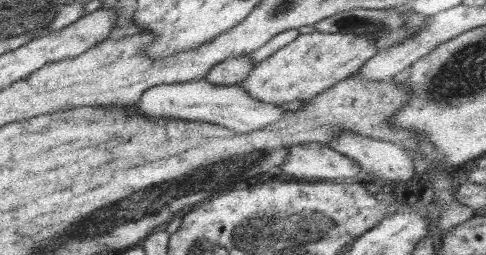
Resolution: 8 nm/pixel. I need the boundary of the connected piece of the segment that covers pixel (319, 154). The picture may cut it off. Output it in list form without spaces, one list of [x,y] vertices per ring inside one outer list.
[[[327,144],[291,145],[280,174],[311,181],[349,181],[361,172],[357,161]]]

